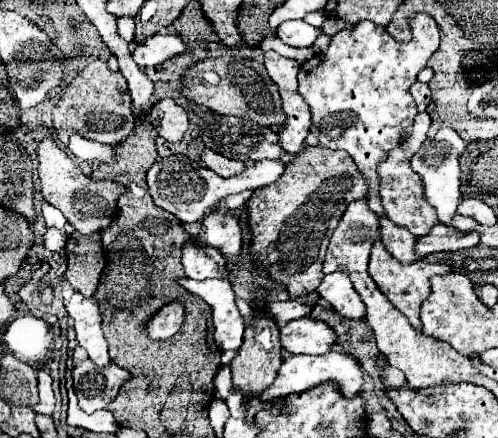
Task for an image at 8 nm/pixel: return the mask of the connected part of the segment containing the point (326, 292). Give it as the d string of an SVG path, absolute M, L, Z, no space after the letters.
M332 272L324 276L322 284L318 286L318 294L344 318L350 320L364 320L366 306L362 304L358 292L354 290L346 272Z

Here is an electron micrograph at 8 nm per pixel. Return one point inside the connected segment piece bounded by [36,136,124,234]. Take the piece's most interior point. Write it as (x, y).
(89, 206)

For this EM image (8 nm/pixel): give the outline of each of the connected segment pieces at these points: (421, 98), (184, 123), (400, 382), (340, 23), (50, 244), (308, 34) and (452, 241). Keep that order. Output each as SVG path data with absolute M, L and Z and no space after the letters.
M414 82L412 88L410 88L410 94L414 96L416 100L416 106L418 106L418 112L424 112L426 106L430 104L430 88L428 84L422 84L422 82Z
M162 98L150 108L150 122L158 136L166 138L168 142L180 142L188 130L188 116L172 98Z
M386 366L382 370L382 382L384 382L384 388L402 388L406 384L406 378L398 368Z
M328 18L328 22L322 24L322 32L324 32L326 36L334 36L338 30L348 28L348 26L350 26L350 24L344 22L344 20L340 20L340 18Z
M46 228L46 234L44 234L44 246L48 250L62 250L64 248L64 242L66 242L68 234L64 230L58 230L58 228Z
M288 20L288 22L282 22L276 30L276 36L292 46L292 48L306 48L306 46L312 46L314 40L318 38L320 30L306 24L304 20Z
M436 226L430 234L422 236L416 242L416 254L424 258L436 252L454 252L454 250L472 248L476 244L480 244L478 232L460 232L460 230L450 230L448 226Z

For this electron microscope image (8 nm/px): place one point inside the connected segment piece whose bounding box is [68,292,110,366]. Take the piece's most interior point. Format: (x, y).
(85, 312)

